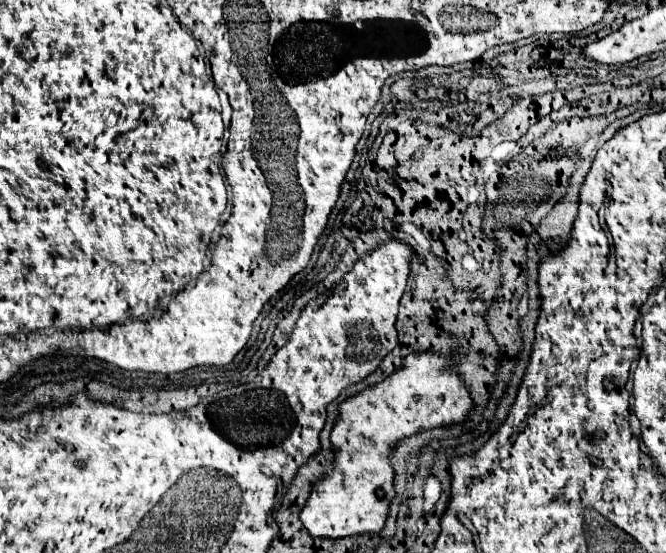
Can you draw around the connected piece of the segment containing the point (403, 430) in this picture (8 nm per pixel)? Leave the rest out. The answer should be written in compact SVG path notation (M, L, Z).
M412 353L406 357L404 367L384 379L382 383L348 397L340 403L340 417L336 427L332 429L332 445L336 447L336 465L322 481L312 487L310 499L304 505L300 519L310 531L312 537L346 537L358 533L380 533L388 515L388 505L394 497L394 471L390 465L390 449L404 437L420 433L424 429L432 429L438 425L460 423L466 419L468 411L472 409L472 401L468 397L468 389L458 379L454 371L448 369L450 361L446 357L438 357L432 353Z

